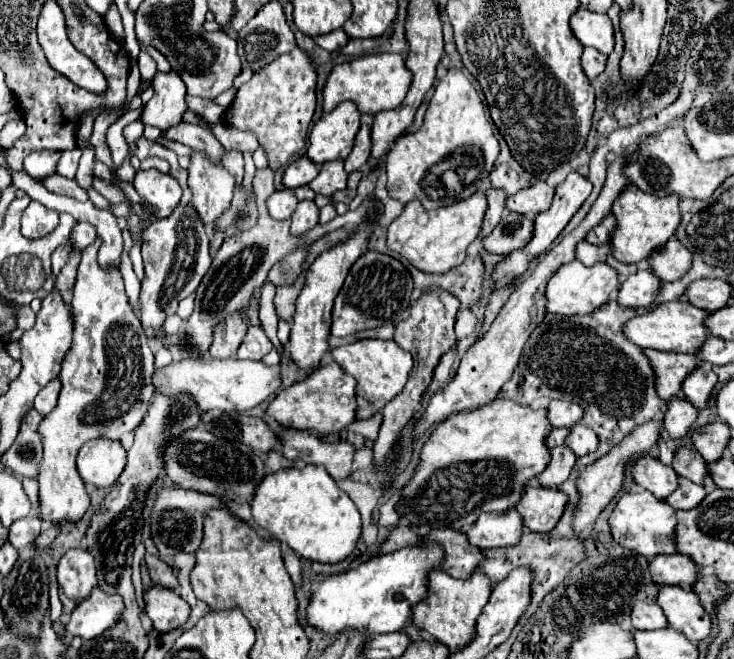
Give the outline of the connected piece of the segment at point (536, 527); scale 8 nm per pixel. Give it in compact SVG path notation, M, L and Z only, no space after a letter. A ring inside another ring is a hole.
M526 486L524 498L516 510L522 514L526 528L532 532L552 532L564 514L568 496L556 488Z

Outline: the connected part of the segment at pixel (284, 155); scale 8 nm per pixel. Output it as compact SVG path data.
M296 48L254 72L250 82L240 86L234 102L226 110L224 122L230 128L256 134L272 172L286 168L288 162L296 158L306 146L308 126L316 108L316 78L318 74L310 54L302 48Z

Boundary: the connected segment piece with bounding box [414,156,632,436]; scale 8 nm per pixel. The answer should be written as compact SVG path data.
M620 156L618 160L614 160L608 168L608 176L606 176L606 182L604 182L604 188L600 192L600 196L596 198L596 202L592 204L590 212L586 214L586 218L568 234L564 236L542 260L540 264L534 268L534 272L510 294L508 302L502 306L498 318L494 320L494 324L490 326L490 330L486 332L486 336L482 340L478 340L468 352L466 356L462 358L462 364L458 368L458 374L454 376L454 380L442 388L440 392L436 392L432 398L430 398L430 404L426 408L426 414L422 418L420 424L416 424L414 428L414 436L422 434L426 428L430 428L434 422L446 418L448 414L452 412L458 412L458 410L466 410L466 408L478 408L478 406L484 406L488 404L498 392L500 388L508 382L508 378L512 376L512 370L516 368L518 360L520 360L520 354L524 350L524 344L528 342L530 334L536 330L536 326L544 320L546 316L546 284L548 284L548 278L552 278L552 274L562 266L562 264L568 264L572 260L576 260L576 244L582 242L588 232L598 226L608 214L612 214L612 206L614 202L618 200L618 196L632 184L630 178L624 176L624 166L628 166L628 158L626 156Z

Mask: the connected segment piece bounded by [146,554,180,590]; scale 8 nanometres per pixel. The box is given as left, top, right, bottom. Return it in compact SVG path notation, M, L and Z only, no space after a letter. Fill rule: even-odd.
M146 554L146 566L148 566L152 582L156 586L164 586L164 588L170 588L170 590L176 590L180 586L178 578L176 578L176 574L172 570L172 566L168 566L164 560Z

